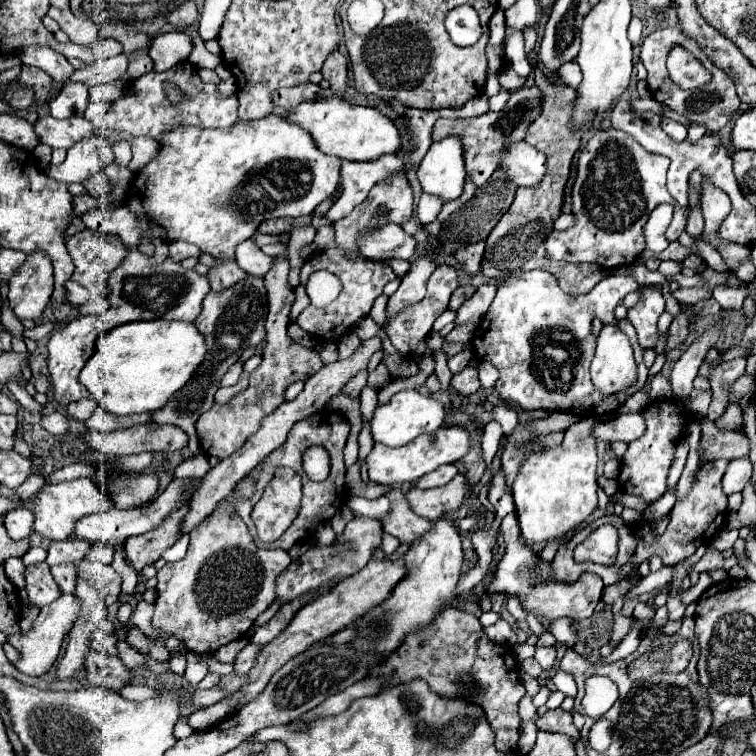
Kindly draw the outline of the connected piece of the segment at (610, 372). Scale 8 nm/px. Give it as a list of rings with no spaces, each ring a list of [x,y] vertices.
[[[616,324],[602,326],[590,374],[596,390],[604,396],[622,392],[636,382],[638,375],[633,349]]]

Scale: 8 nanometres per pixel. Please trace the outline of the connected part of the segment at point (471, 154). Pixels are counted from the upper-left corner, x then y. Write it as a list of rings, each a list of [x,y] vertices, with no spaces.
[[[524,86],[510,94],[510,100],[502,112],[486,112],[482,116],[476,116],[472,120],[438,120],[432,130],[432,140],[444,140],[448,136],[460,136],[464,146],[464,162],[466,162],[466,176],[476,184],[482,186],[492,172],[496,170],[496,160],[500,158],[500,152],[504,152],[504,144],[524,140],[528,124],[536,120],[540,114],[540,90],[538,86]]]

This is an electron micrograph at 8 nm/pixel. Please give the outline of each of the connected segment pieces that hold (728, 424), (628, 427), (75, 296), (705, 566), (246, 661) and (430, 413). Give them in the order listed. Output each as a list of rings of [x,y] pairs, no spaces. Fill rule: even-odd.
[[[730,404],[728,410],[716,420],[716,426],[732,430],[736,424],[742,424],[742,408],[738,408],[738,404]]]
[[[624,414],[596,424],[594,436],[596,440],[606,440],[606,442],[614,442],[614,440],[632,442],[638,440],[644,434],[644,430],[646,430],[646,422],[642,414]]]
[[[68,280],[68,284],[66,284],[66,292],[68,292],[68,300],[72,306],[82,306],[92,298],[90,290],[80,288],[78,284],[72,284],[72,280]]]
[[[708,546],[704,556],[700,558],[700,562],[697,562],[695,565],[693,565],[690,569],[690,572],[708,572],[708,570],[714,570],[714,568],[722,568],[722,564],[724,564],[722,552],[712,548],[711,546]]]
[[[248,644],[248,646],[236,656],[236,660],[234,660],[234,674],[236,674],[236,676],[246,676],[246,674],[248,674],[248,670],[252,668],[252,664],[254,664],[260,648],[262,648],[262,646]]]
[[[404,390],[404,392],[394,394],[390,398],[390,402],[376,406],[374,416],[370,420],[370,432],[372,432],[374,442],[386,444],[390,448],[398,448],[398,446],[404,446],[410,440],[414,440],[418,434],[434,432],[436,428],[440,428],[444,422],[444,416],[446,416],[444,406],[438,400],[422,396],[416,390]]]

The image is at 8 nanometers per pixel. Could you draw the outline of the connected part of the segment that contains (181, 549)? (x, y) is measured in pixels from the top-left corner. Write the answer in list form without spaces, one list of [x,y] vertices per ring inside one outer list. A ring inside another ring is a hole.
[[[180,536],[176,544],[172,544],[170,548],[164,550],[162,558],[166,562],[178,562],[178,560],[182,560],[186,556],[186,548],[188,548],[188,536]]]

